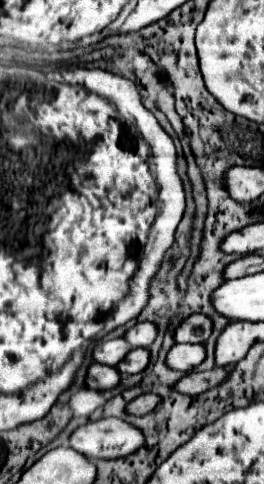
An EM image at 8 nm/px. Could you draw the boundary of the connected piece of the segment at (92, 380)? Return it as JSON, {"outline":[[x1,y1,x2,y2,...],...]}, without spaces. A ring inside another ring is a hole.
{"outline":[[92,364,86,372,86,386,92,390,110,390,118,384,120,374,114,366,104,364]]}

